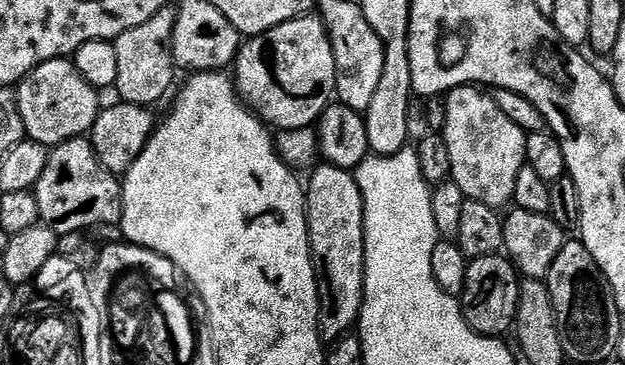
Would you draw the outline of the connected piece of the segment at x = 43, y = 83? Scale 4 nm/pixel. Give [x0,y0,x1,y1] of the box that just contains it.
[16,59,103,150]

